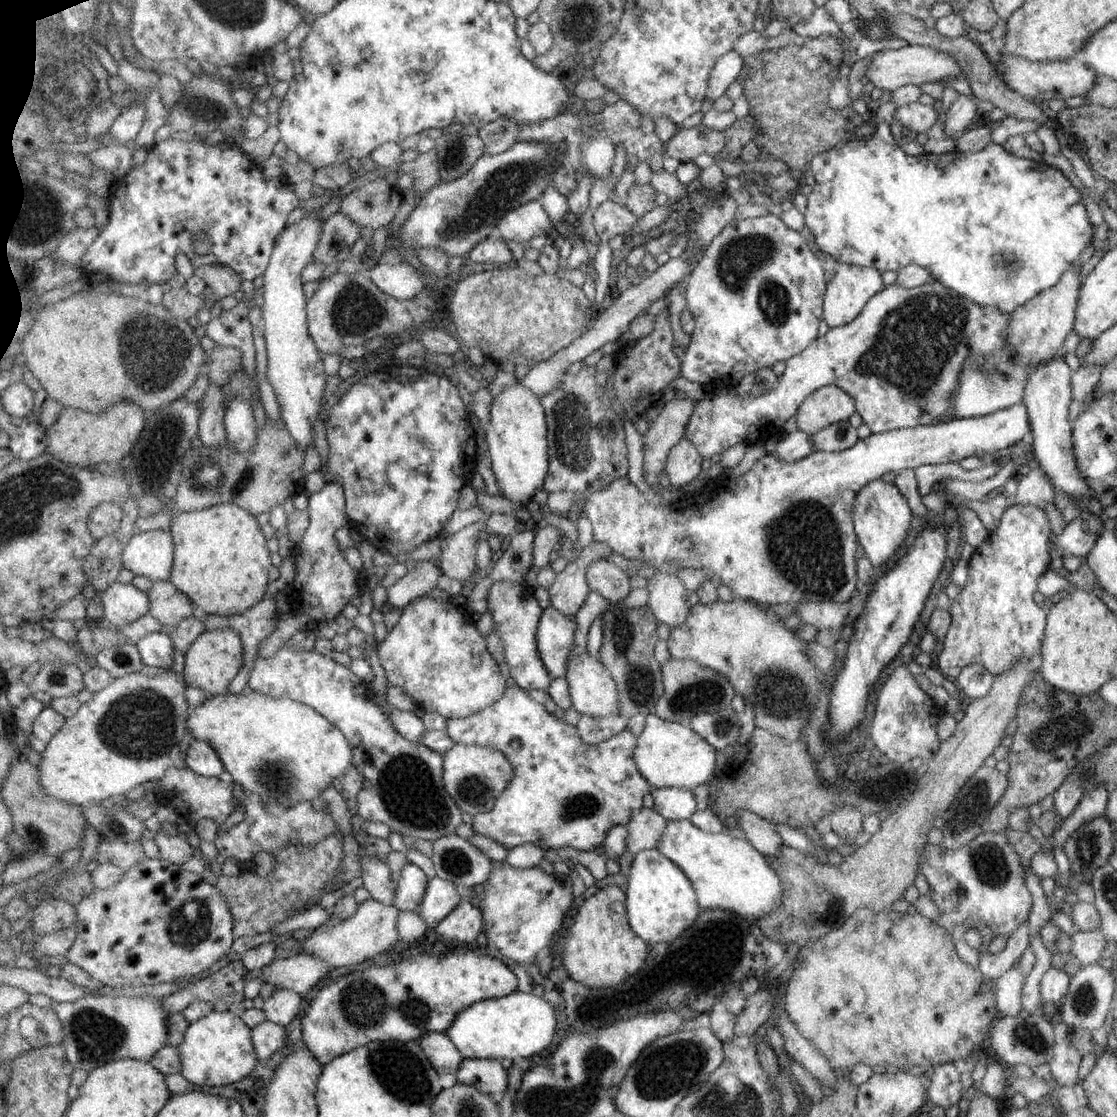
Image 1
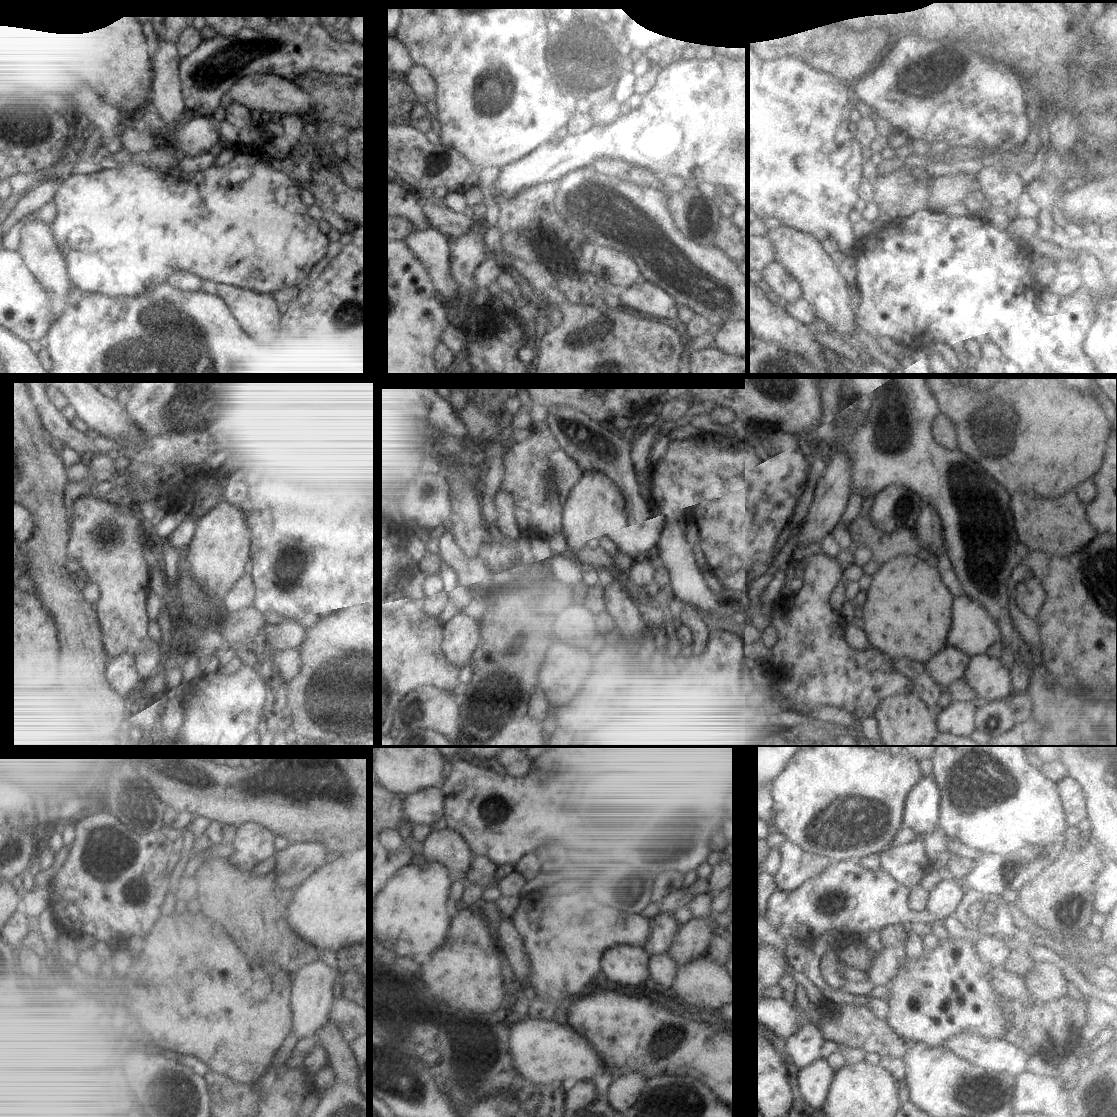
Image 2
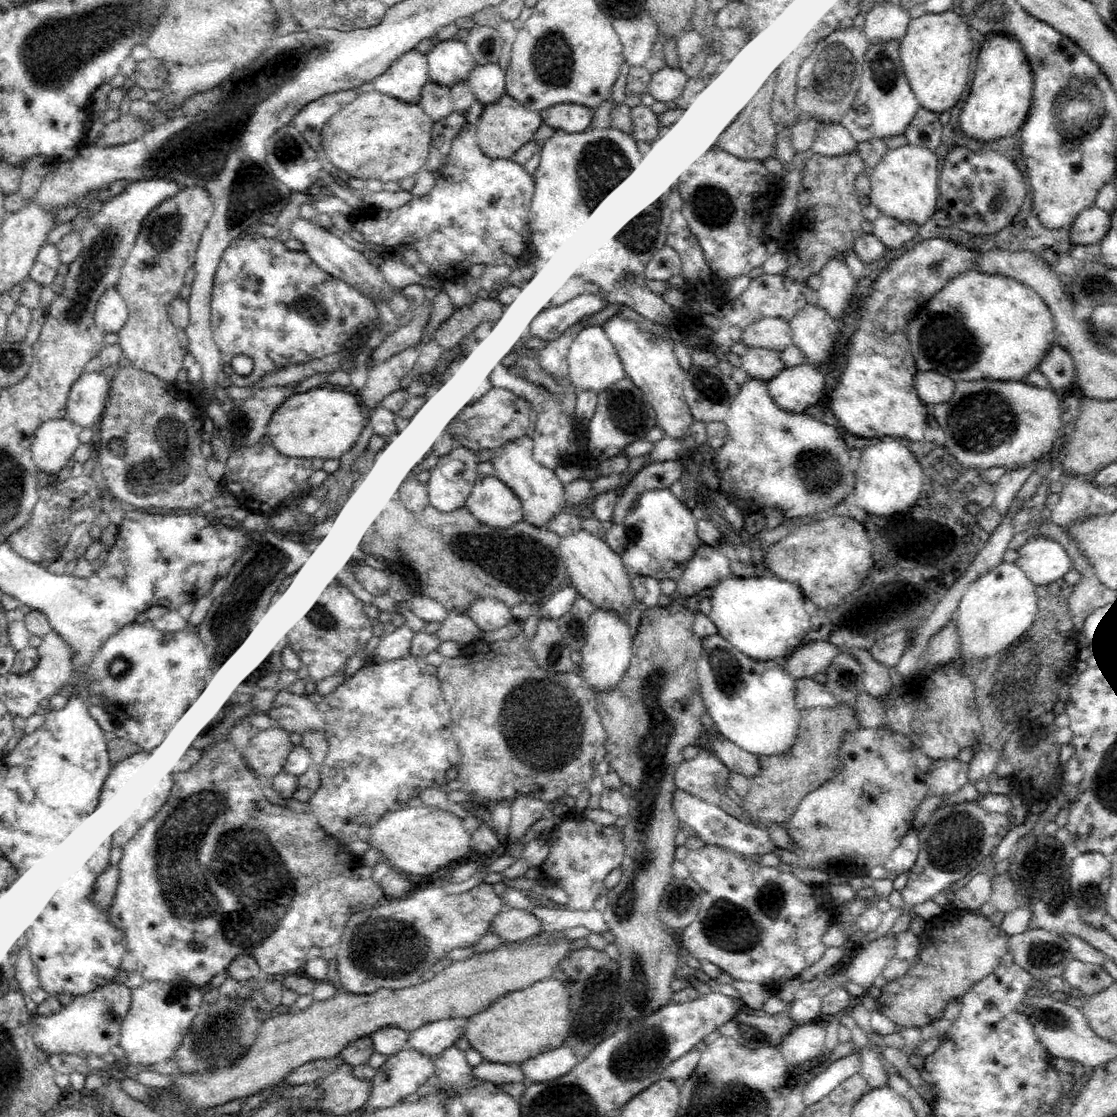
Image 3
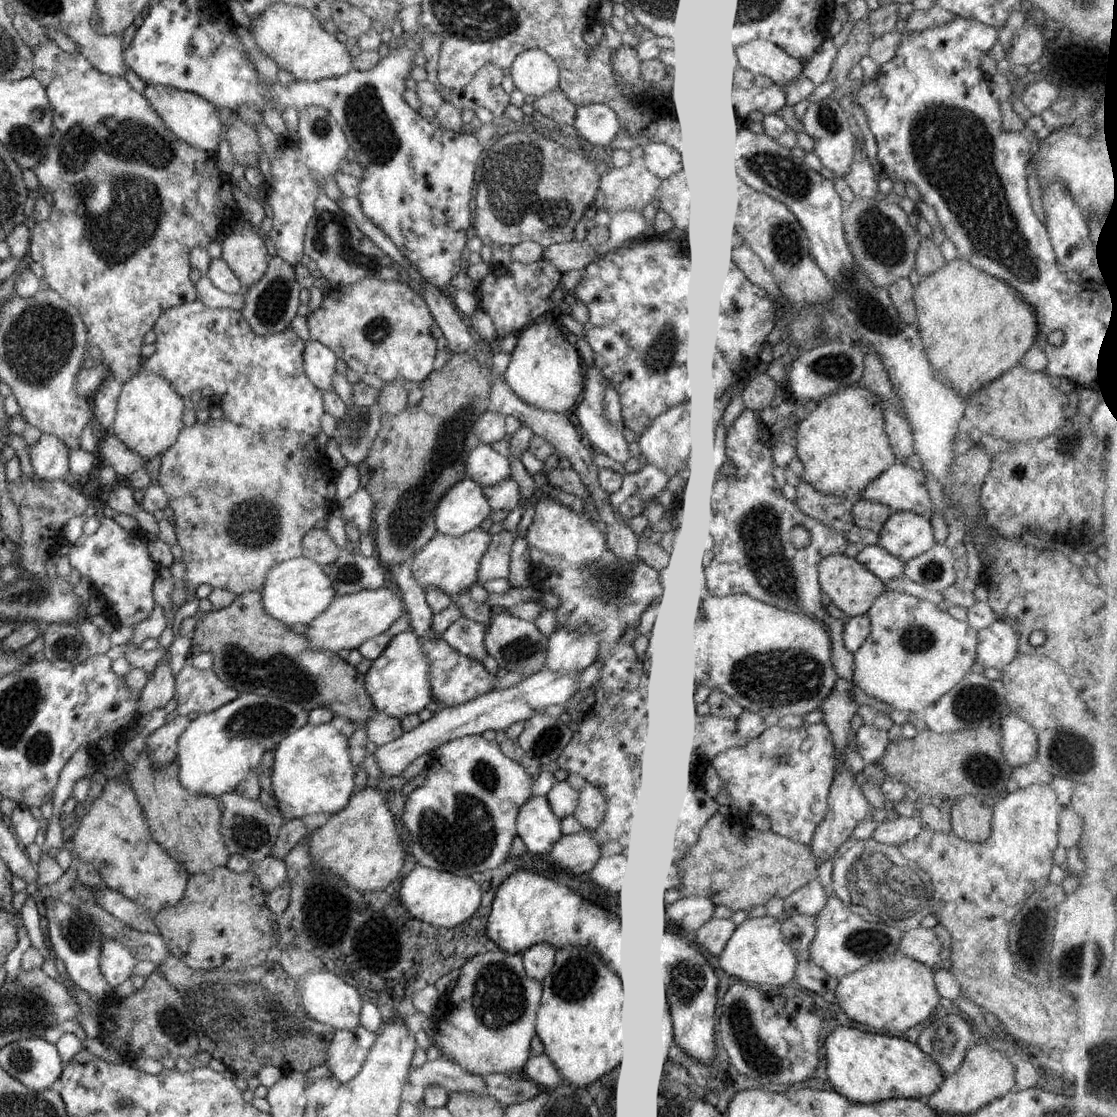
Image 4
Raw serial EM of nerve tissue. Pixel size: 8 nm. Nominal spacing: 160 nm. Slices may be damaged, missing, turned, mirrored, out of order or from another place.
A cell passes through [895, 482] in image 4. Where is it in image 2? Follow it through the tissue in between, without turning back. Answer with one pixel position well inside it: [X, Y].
[973, 630]

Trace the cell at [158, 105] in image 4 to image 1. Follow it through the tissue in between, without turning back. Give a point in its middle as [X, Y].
[849, 287]

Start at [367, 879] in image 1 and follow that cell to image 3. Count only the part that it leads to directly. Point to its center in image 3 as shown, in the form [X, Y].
[769, 332]

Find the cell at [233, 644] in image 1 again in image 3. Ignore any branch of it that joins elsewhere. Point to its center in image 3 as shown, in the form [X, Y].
[504, 126]

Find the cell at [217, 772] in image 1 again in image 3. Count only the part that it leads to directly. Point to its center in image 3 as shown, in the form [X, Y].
[571, 117]

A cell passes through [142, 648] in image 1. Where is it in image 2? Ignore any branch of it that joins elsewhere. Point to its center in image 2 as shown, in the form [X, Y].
[957, 719]

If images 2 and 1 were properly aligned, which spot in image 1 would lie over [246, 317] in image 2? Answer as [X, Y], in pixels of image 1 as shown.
[868, 300]

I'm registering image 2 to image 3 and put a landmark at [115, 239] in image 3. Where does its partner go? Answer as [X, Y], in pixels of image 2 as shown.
[793, 346]

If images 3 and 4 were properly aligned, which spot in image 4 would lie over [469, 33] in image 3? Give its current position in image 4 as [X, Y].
[953, 552]

